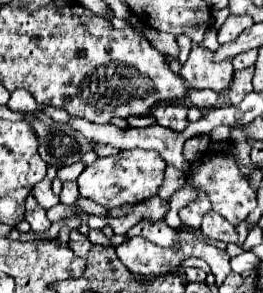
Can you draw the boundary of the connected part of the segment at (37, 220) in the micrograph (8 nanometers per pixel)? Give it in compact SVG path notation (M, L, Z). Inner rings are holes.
M30 195L26 199L26 221L30 223L32 231L36 231L36 233L48 231L48 227L50 227L50 221L46 217L46 211L36 203L34 195Z

